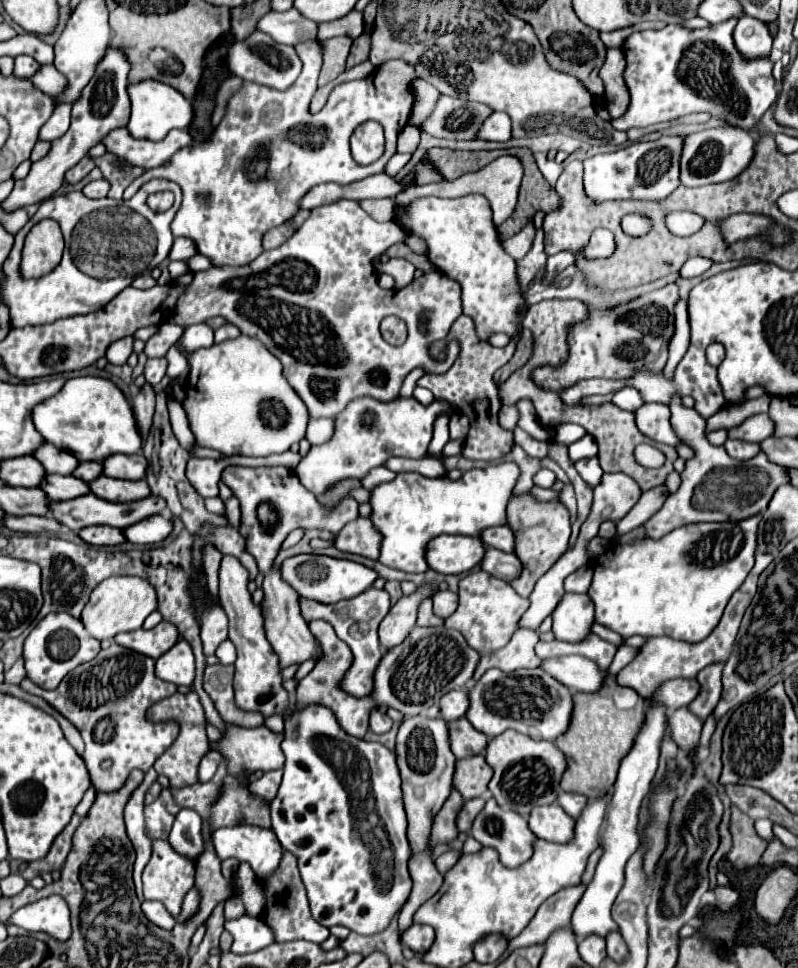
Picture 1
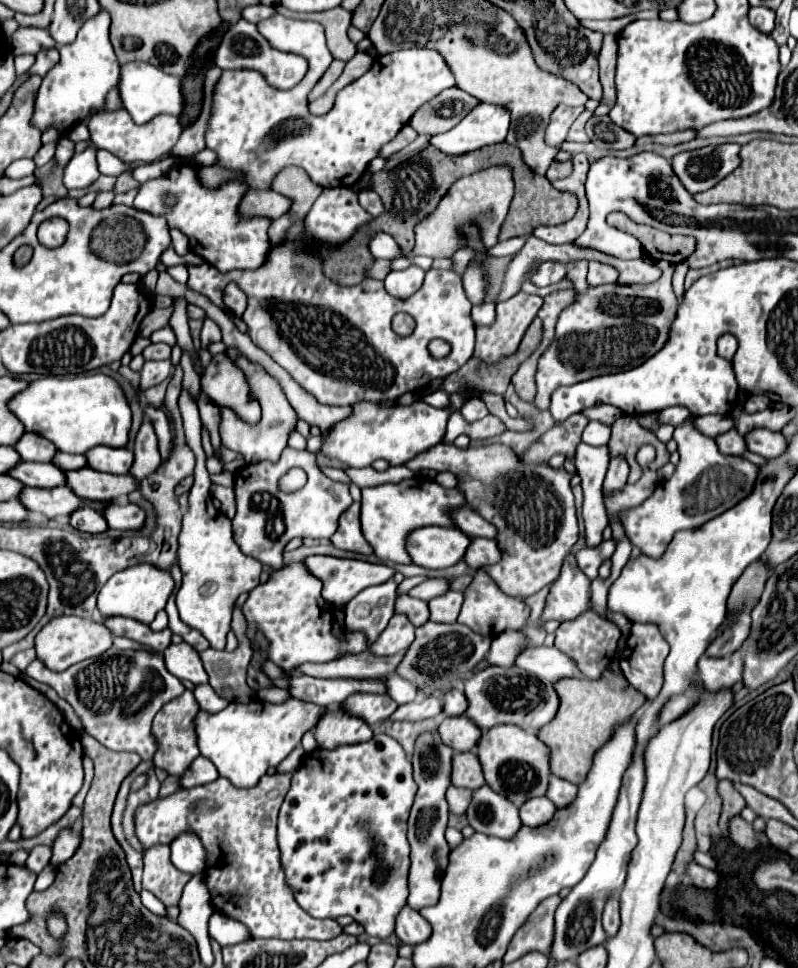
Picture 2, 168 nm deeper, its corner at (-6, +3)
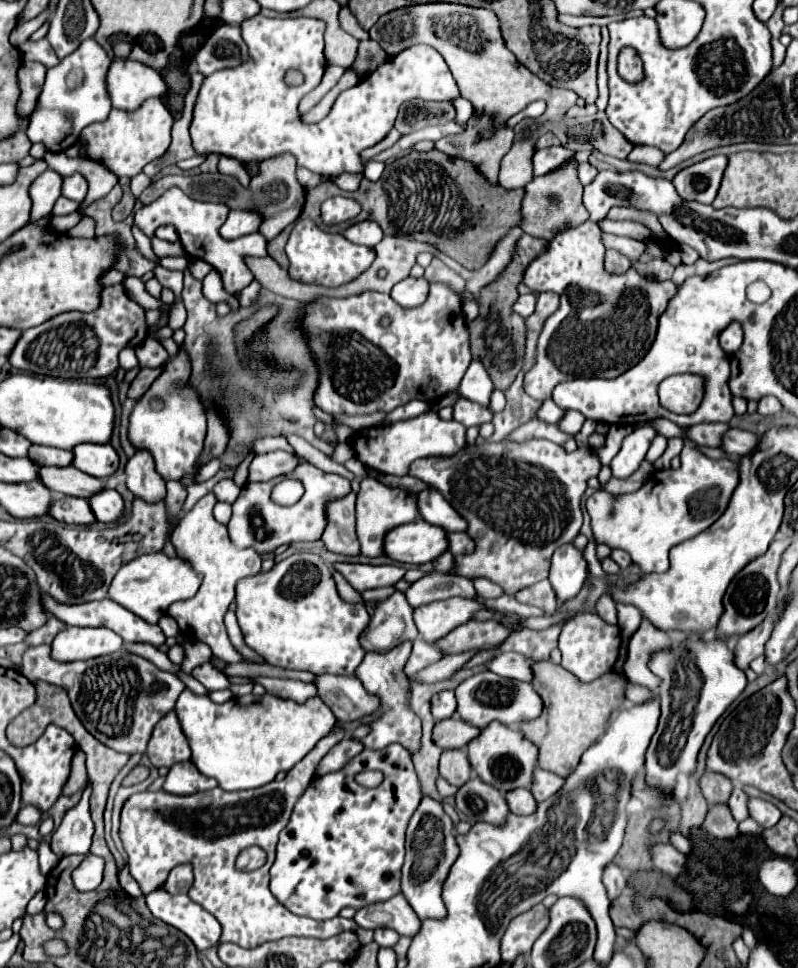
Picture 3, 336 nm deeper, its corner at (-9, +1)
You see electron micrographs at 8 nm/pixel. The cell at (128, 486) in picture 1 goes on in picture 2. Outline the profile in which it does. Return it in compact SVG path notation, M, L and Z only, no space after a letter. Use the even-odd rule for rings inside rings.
M88 467L68 471L66 479L76 495L92 501L118 501L138 489L138 479L132 479L132 475L98 473Z

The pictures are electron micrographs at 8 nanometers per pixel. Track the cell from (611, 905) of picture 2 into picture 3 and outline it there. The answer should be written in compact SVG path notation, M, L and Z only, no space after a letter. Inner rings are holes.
M611 861L611 865L607 865L607 869L603 871L603 885L605 885L605 889L607 889L607 893L609 893L611 899L619 897L619 893L623 893L625 887L627 887L623 869L617 867L613 861Z

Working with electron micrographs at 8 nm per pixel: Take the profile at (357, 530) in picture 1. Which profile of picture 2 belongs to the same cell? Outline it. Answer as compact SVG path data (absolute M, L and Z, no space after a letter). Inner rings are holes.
M352 503L350 509L340 517L340 527L334 533L334 547L354 553L372 553L372 545L364 539L360 527L360 503Z

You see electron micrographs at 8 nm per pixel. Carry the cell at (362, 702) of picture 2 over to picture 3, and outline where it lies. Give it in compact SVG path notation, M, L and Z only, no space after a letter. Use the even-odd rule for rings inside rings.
M321 673L315 675L313 683L319 699L327 703L327 707L343 723L371 715L379 707L379 699L371 697L355 675Z

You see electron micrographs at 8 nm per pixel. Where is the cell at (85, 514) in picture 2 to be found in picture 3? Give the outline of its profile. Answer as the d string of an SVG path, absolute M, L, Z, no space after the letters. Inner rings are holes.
M61 497L51 503L49 515L57 521L63 523L79 523L79 525L89 525L95 521L95 515L91 513L91 507L87 499L77 499L77 497Z

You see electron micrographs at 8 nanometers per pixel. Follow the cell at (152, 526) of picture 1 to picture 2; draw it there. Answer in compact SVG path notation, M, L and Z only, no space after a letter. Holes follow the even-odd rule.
M112 503L104 511L110 529L118 531L140 531L146 521L146 513L136 503Z

